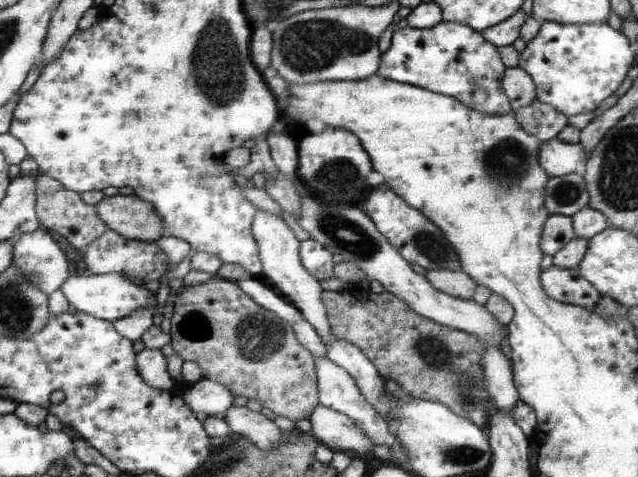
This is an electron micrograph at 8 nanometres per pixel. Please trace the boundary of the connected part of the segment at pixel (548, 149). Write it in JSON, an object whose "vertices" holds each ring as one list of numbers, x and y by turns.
{"vertices":[[557,138,539,143,538,162,549,177,575,173,586,158,579,144,563,143]]}

